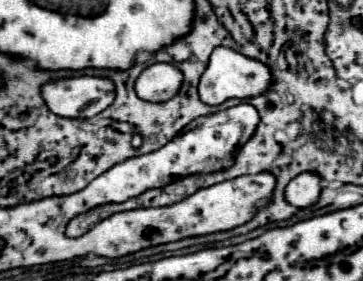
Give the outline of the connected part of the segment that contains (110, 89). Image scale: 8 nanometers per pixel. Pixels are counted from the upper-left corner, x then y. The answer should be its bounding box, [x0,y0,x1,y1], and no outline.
[42,76,114,118]

